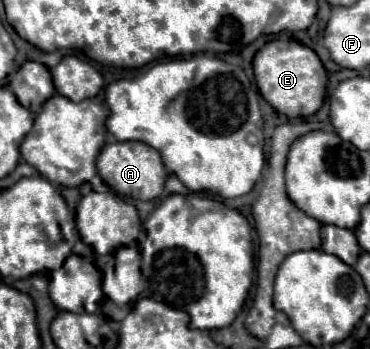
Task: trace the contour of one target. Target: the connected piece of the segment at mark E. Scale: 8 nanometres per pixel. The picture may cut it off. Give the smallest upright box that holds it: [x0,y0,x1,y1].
[253,39,327,119]

